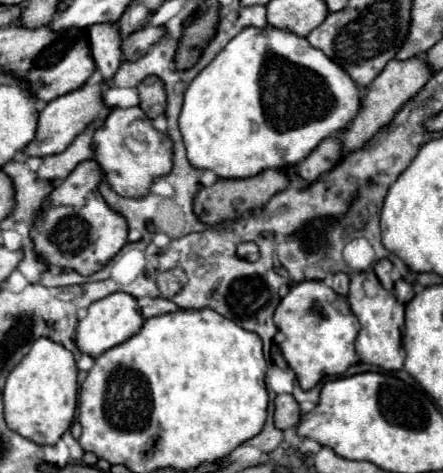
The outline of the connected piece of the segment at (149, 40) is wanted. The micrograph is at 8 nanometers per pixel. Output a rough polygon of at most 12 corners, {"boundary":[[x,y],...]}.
{"boundary":[[141,28],[121,42],[133,62],[165,36],[165,28]]}

